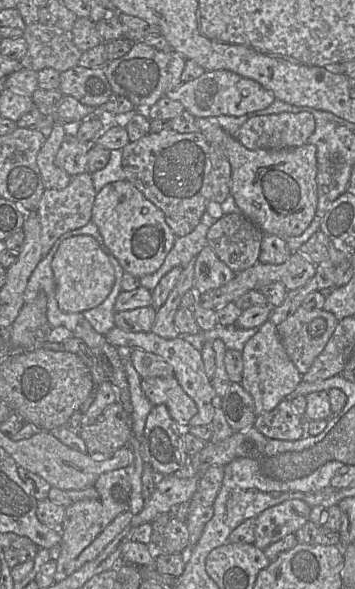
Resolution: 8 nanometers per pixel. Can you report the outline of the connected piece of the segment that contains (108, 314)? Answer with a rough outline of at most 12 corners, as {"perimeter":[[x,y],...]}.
{"perimeter":[[111,252],[115,284],[100,305],[82,312],[104,337],[115,327],[114,305],[125,272]]}

